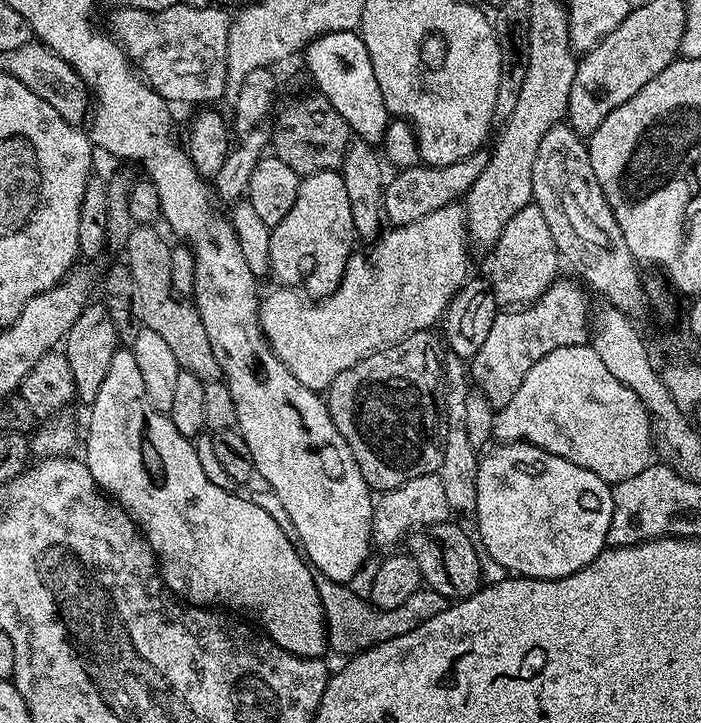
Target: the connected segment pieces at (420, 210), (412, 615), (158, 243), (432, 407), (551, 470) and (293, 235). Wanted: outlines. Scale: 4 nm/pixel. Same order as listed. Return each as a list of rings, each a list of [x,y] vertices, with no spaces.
[[[481,150],[470,154],[462,162],[454,162],[450,166],[434,166],[423,162],[412,168],[401,168],[396,177],[389,179],[384,185],[384,214],[392,228],[401,228],[410,222],[418,222],[418,218],[426,218],[426,214],[434,214],[434,210],[442,210],[442,206],[463,201],[469,190],[478,182],[478,174],[486,170],[489,153]]]
[[[322,575],[316,576],[316,589],[322,602],[324,611],[324,626],[328,629],[328,648],[337,648],[340,652],[355,654],[365,648],[373,648],[383,640],[398,638],[434,618],[434,614],[442,614],[450,603],[447,596],[438,594],[431,590],[417,590],[402,602],[402,606],[385,611],[380,616],[368,616],[364,608],[356,608],[356,596],[351,592],[351,587],[343,584],[336,584],[330,578]]]
[[[152,226],[133,227],[122,250],[130,274],[134,274],[134,314],[143,327],[154,330],[166,341],[166,346],[170,346],[170,351],[173,352],[174,358],[178,358],[183,371],[194,374],[205,382],[219,380],[222,376],[220,362],[210,344],[210,334],[206,332],[206,326],[203,325],[195,303],[181,298],[173,291],[172,248],[156,230]]]
[[[432,330],[415,332],[386,350],[370,354],[362,362],[350,366],[350,370],[342,370],[326,390],[330,418],[338,434],[346,438],[358,462],[358,470],[362,470],[362,478],[366,478],[373,490],[397,488],[410,482],[410,478],[439,473],[443,447],[438,439],[438,400],[432,395],[442,384],[442,352],[439,352],[442,344],[436,341],[434,333]]]
[[[525,441],[500,442],[495,446],[497,448],[493,452],[485,451],[479,457],[477,466],[477,504],[474,517],[476,517],[476,528],[480,531],[481,541],[479,540],[479,543],[482,545],[483,551],[488,552],[490,558],[494,558],[494,562],[498,562],[498,566],[502,566],[509,574],[531,576],[534,580],[566,578],[570,574],[582,570],[590,562],[594,562],[594,558],[598,558],[598,554],[603,552],[608,544],[608,531],[614,514],[614,502],[612,501],[612,488],[610,485],[602,478],[598,478],[598,474],[594,474],[594,470],[586,470],[558,454],[550,454],[546,450]]]
[[[325,170],[313,172],[301,179],[298,198],[294,198],[294,206],[290,206],[290,214],[282,218],[282,222],[271,225],[269,266],[271,275],[277,276],[280,282],[296,282],[304,280],[303,291],[312,298],[323,298],[339,286],[348,265],[348,257],[353,255],[354,218],[350,214],[350,198],[346,198],[346,186],[339,171]]]

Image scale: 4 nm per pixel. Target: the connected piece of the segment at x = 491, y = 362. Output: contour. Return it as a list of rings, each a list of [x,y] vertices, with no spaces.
[[[557,278],[531,306],[515,310],[497,311],[494,326],[490,326],[490,334],[486,342],[482,342],[482,350],[474,354],[470,361],[470,380],[473,385],[491,402],[493,408],[499,410],[518,394],[518,386],[522,386],[522,378],[530,374],[530,366],[538,362],[538,358],[546,358],[550,350],[558,350],[562,346],[578,346],[588,344],[590,340],[590,308],[588,312],[588,296],[579,288],[575,279]]]

